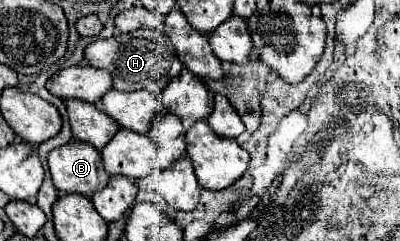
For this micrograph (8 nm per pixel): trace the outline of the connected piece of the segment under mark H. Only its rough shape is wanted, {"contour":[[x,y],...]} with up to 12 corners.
{"contour":[[136,29],[86,47],[118,91],[170,81],[182,63],[170,37]]}

